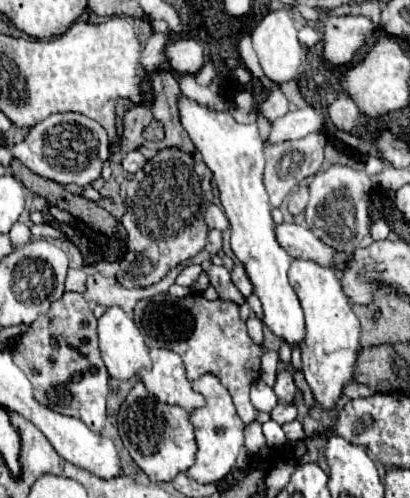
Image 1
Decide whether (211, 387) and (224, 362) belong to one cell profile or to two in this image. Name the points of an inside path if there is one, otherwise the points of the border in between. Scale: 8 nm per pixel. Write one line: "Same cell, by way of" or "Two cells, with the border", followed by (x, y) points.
Two cells, with the border (195, 380), (208, 373), (217, 376), (233, 397), (237, 414), (239, 414), (241, 420), (246, 425)

